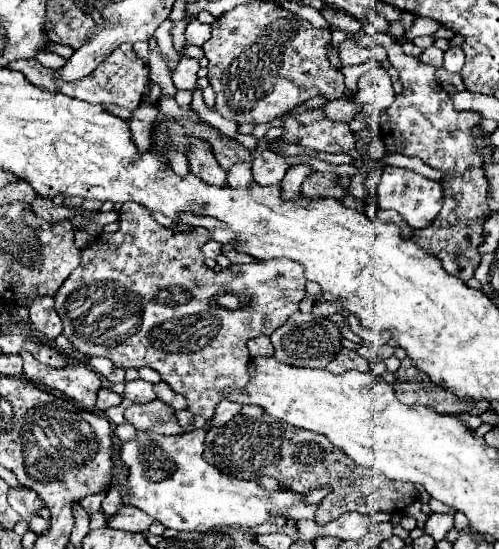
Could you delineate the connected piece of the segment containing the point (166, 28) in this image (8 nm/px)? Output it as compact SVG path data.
M166 18L166 20L160 24L160 30L156 30L156 34L154 34L154 38L158 40L160 50L168 56L170 68L174 68L174 66L178 64L178 52L176 52L174 46L172 46L172 28L174 28L174 24L176 24L174 20Z

